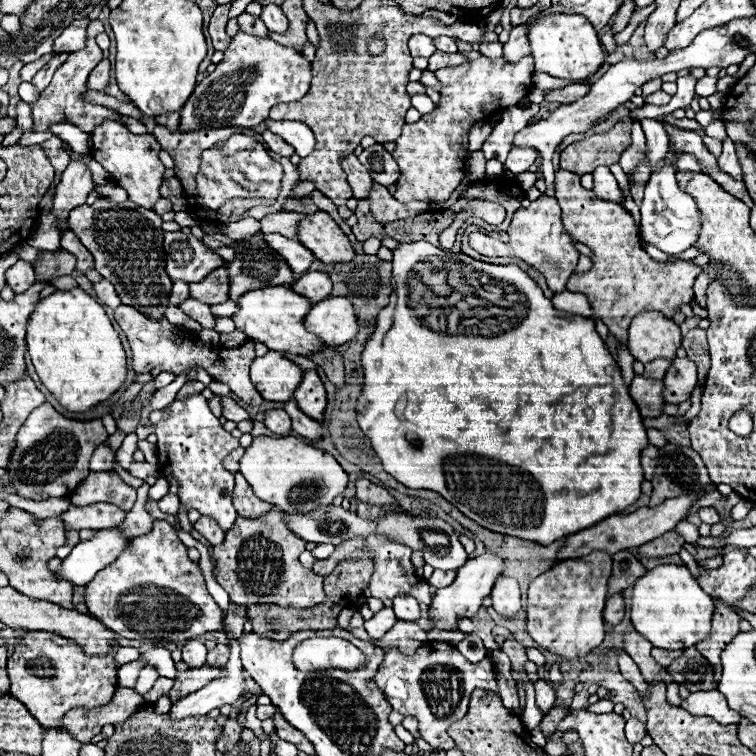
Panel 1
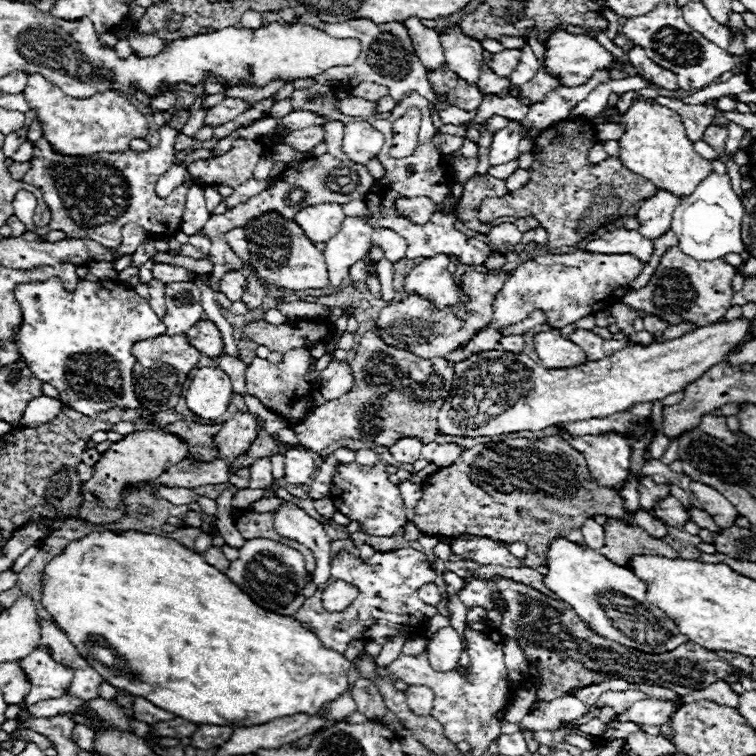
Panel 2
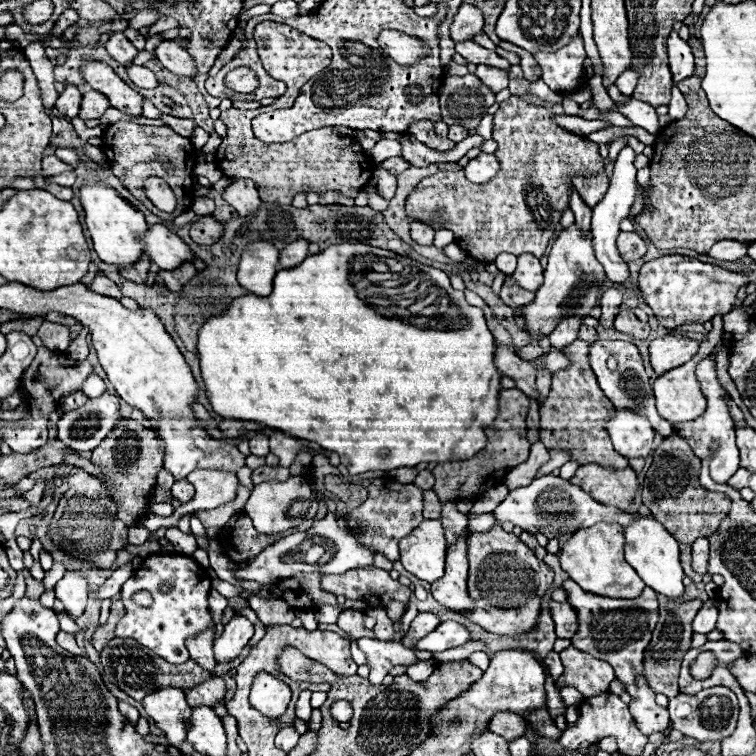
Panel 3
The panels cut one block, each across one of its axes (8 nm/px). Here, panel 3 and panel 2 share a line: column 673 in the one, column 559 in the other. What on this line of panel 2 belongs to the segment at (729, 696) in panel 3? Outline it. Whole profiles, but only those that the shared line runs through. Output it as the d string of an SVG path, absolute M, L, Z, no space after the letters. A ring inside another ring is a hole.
M564 696L558 698L550 704L540 706L538 710L530 712L528 716L522 718L518 724L520 728L530 728L530 730L558 730L566 722L580 718L588 712L588 708L574 696Z

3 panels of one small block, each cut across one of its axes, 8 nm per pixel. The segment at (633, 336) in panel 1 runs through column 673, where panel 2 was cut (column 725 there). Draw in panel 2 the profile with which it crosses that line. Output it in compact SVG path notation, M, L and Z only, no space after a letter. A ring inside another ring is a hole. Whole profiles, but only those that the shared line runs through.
M734 318L730 322L718 322L710 326L696 328L680 338L654 342L650 346L632 344L624 350L614 352L610 358L602 358L596 362L588 362L576 368L548 369L540 366L525 354L512 354L504 350L490 350L486 354L474 354L466 362L454 366L454 382L450 394L438 412L438 430L450 436L498 436L508 432L522 432L522 430L544 430L548 426L556 426L562 422L582 422L590 418L606 418L616 412L624 412L626 408L644 402L662 400L668 394L684 390L690 382L698 380L706 370L714 364L726 360L728 352L742 344L744 338L752 334L752 322L746 318ZM536 394L562 394L558 398L546 396L532 396Z

